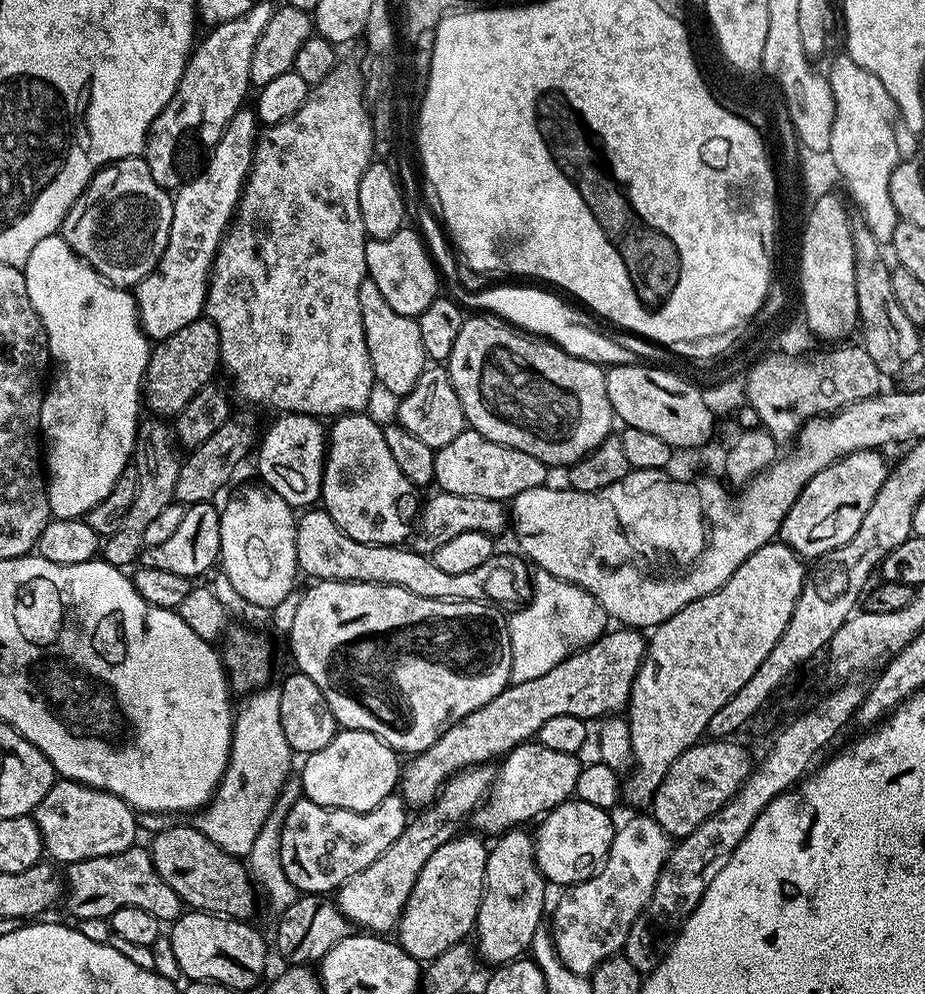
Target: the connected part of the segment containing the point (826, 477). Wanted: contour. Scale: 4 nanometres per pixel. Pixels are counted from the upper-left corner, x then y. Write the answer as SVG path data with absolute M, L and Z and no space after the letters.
M876 450L851 452L830 466L818 470L818 474L814 474L814 478L806 482L802 494L798 494L794 506L790 506L786 518L780 523L779 539L790 545L802 558L819 558L830 550L850 542L850 538L854 538L855 532L858 531L858 526L862 526L862 518L866 518L866 510L870 510L878 490L882 490L882 482L886 482L888 477L889 461L884 461L880 455L881 453Z

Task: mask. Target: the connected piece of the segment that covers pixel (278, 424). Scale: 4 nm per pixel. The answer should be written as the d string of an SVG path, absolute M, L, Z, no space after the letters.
M290 412L287 414L280 414L275 417L277 420L273 422L272 425L269 426L268 429L264 432L264 437L259 437L258 447L255 449L254 457L256 456L256 468L260 471L259 479L263 481L263 483L269 488L272 488L274 491L281 495L285 501L292 506L293 509L296 510L304 510L309 506L315 505L317 501L320 500L320 487L322 486L322 478L324 477L324 458L326 455L326 428L317 417L314 416L303 416L301 412Z

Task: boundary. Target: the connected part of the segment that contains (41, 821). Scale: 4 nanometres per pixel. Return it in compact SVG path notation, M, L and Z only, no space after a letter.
M57 779L56 784L46 790L46 798L38 802L31 817L40 831L45 853L52 855L51 859L60 866L86 858L122 854L122 850L137 843L138 816L125 800L73 780Z

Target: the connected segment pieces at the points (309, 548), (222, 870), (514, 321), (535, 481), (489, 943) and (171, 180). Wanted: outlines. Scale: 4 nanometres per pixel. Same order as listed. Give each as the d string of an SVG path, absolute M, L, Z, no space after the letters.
M312 506L299 513L297 522L297 566L299 571L313 581L337 580L359 584L389 584L402 586L410 594L431 600L451 599L459 595L460 578L446 574L434 566L431 555L416 552L411 546L398 544L371 544L350 538L330 518L323 507Z
M180 824L177 828L165 826L151 837L150 851L154 870L162 874L162 882L178 894L189 909L227 916L247 921L256 908L258 889L243 859L226 854L210 838L201 834L199 828Z
M498 286L488 292L488 296L476 296L473 304L479 311L495 315L505 323L531 335L549 339L574 357L594 362L601 366L628 365L637 363L638 356L624 344L604 336L596 329L574 320L573 310L557 293L549 289L530 286Z
M471 430L458 434L454 442L446 442L446 446L435 449L435 454L435 487L441 492L466 494L474 498L510 502L522 494L522 490L545 487L547 480L544 479L550 472L549 465L534 458L534 454L522 454L522 450L490 442L482 434Z
M517 826L499 833L495 837L496 845L493 843L488 849L482 902L478 906L474 929L474 948L479 959L491 966L521 959L531 949L534 934L542 926L540 919L546 916L546 881L536 865L533 839L533 833L527 827Z
M253 3L242 18L233 18L231 22L209 27L204 37L199 37L193 47L188 65L184 67L182 78L178 82L175 94L166 102L162 114L154 118L146 134L143 157L146 166L150 166L150 175L158 186L175 190L182 183L182 175L176 169L176 159L180 156L180 139L191 132L200 132L200 140L205 149L210 150L222 138L230 118L245 107L244 99L250 96L250 58L254 55L254 46L270 22L273 5Z

